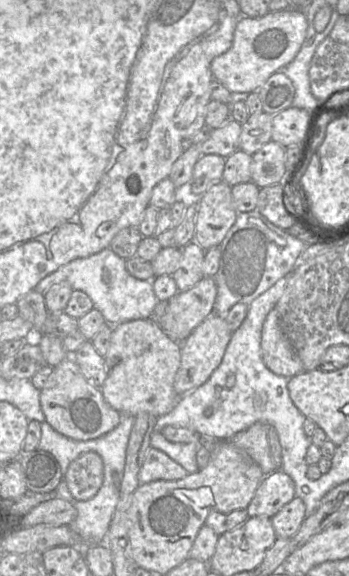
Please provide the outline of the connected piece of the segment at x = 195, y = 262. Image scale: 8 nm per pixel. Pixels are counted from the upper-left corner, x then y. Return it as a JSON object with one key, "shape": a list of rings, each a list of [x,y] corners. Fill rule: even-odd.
{"shape":[[[195,241],[182,249],[182,259],[172,274],[178,291],[186,291],[195,286],[203,277],[205,250]]]}

